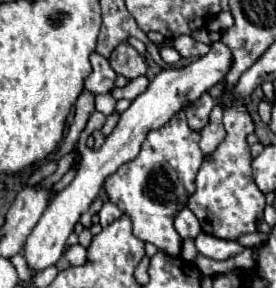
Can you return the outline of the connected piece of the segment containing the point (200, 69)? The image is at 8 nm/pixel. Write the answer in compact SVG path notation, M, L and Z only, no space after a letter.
M220 40L214 42L212 50L206 56L194 60L190 66L166 68L160 74L156 74L156 78L150 82L148 90L144 94L140 94L136 100L132 100L130 108L120 114L116 128L112 130L112 134L104 140L104 144L98 150L90 150L84 144L84 140L78 142L78 152L82 154L82 162L80 162L80 168L76 172L76 178L50 200L42 218L38 220L38 224L34 226L30 236L26 238L24 256L32 268L44 270L48 266L54 266L62 258L68 236L72 234L80 216L84 212L88 212L92 200L100 194L104 178L114 174L122 164L134 160L140 152L140 146L142 146L146 134L150 130L164 126L182 108L184 102L198 100L208 88L222 82L230 64L232 64L232 52L228 50L228 46L222 44Z

